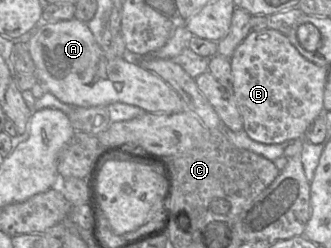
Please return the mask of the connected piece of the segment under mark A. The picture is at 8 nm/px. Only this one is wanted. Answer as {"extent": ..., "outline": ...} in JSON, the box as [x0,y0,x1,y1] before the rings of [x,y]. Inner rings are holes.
{"extent":[27,17,187,114],"outline":[[[75,17],[56,23],[40,22],[27,45],[36,67],[36,78],[65,104],[94,107],[122,102],[154,114],[187,110],[179,94],[156,74],[122,58],[105,57],[88,24]]]}

